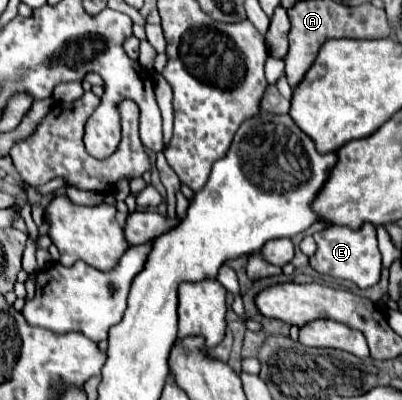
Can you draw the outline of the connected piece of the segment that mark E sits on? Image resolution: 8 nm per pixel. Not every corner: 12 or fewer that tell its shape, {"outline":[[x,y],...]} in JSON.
{"outline":[[372,223],[314,233],[310,267],[368,289],[380,279]]}

